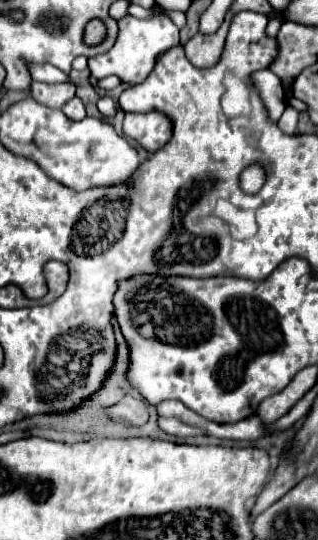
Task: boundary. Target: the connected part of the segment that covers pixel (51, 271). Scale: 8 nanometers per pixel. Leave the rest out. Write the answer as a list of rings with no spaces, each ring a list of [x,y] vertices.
[[[49,261],[45,265],[45,277],[47,277],[47,285],[49,285],[49,293],[39,299],[39,305],[45,303],[53,303],[57,297],[63,295],[63,291],[67,289],[67,281],[69,281],[69,267],[61,261]]]

